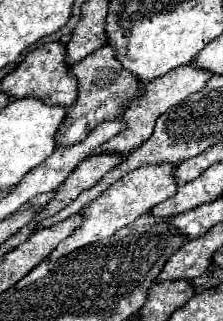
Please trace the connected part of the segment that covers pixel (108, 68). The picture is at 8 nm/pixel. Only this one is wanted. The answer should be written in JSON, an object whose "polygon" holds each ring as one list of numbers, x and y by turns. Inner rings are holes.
{"polygon":[[105,44,97,52,93,52,93,54,85,56,83,60,79,60,79,64,71,64,71,72,79,80,79,98,77,98,75,106,71,108,71,112,69,112,69,118,71,120,87,118,87,130,93,130,97,124,101,124,105,120,119,118,125,104,129,106,141,90,139,78,131,76,131,72,125,70,115,56,117,56,115,48,111,44],[127,84,129,84,129,88,127,88],[109,100,111,100,111,108,107,108]]}

